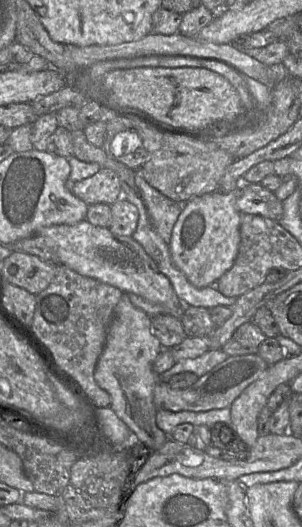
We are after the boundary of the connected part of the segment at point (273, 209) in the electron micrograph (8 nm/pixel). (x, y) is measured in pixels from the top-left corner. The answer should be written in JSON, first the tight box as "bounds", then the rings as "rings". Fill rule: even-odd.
{"bounds":[236,183,283,221],"rings":[[[260,183],[241,184],[236,207],[241,214],[261,215],[278,221],[283,214],[282,202]]]}

